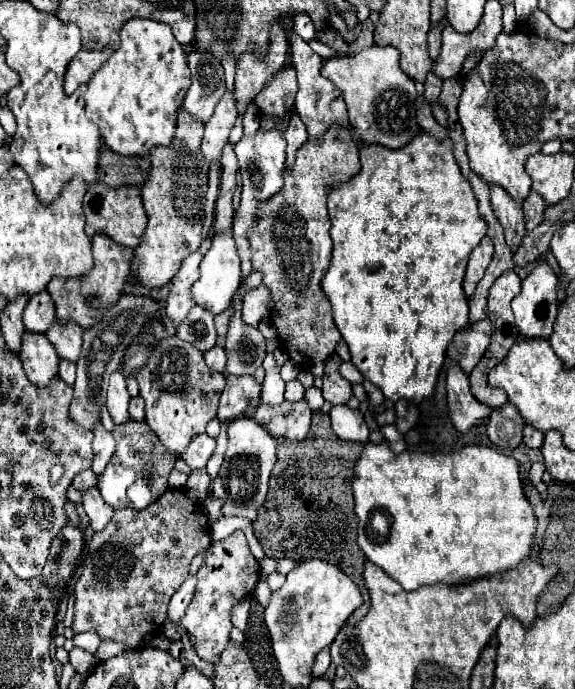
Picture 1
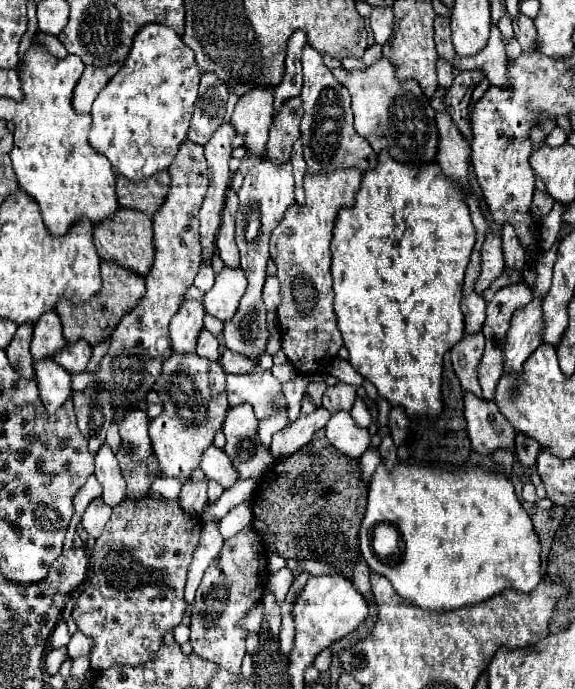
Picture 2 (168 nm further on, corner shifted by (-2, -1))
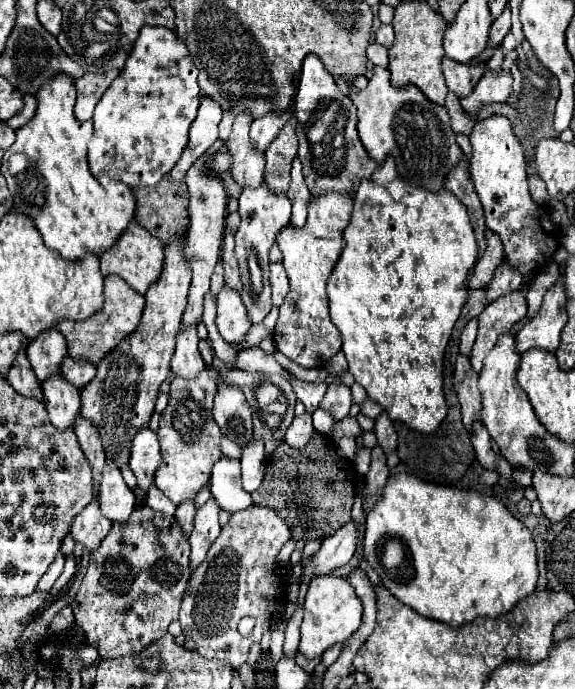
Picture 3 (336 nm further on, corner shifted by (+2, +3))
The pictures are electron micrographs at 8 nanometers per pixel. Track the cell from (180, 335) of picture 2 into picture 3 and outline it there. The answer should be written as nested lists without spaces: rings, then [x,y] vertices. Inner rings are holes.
[[[182,329],[176,339],[176,351],[172,355],[172,375],[182,379],[194,379],[202,373],[206,363],[198,353],[198,335],[194,329]]]

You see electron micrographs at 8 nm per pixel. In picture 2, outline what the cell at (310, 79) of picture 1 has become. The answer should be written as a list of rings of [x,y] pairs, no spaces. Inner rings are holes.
[[[306,45],[302,51],[302,67],[304,67],[304,85],[300,97],[304,105],[304,117],[300,131],[302,131],[302,149],[304,149],[304,159],[308,163],[308,171],[328,173],[338,167],[358,167],[360,171],[374,169],[376,153],[368,145],[368,141],[354,131],[352,125],[348,91],[342,85],[338,85],[332,71],[324,65],[322,55],[310,45]]]

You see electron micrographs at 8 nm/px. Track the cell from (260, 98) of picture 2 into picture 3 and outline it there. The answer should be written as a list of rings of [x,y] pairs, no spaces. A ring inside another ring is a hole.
[[[238,113],[230,139],[226,141],[228,153],[232,157],[230,173],[240,187],[260,187],[264,183],[264,153],[258,153],[250,143],[250,113]]]

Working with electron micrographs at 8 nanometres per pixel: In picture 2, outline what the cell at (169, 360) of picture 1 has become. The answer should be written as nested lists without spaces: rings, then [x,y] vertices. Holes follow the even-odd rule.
[[[172,351],[172,355],[164,361],[162,373],[152,387],[162,401],[162,413],[150,421],[152,449],[164,477],[180,477],[184,481],[190,479],[190,473],[200,463],[200,455],[208,445],[212,445],[214,433],[224,425],[228,413],[224,389],[226,373],[218,361],[178,351]]]

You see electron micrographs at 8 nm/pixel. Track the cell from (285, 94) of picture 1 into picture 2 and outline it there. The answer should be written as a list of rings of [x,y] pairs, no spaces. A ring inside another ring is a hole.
[[[290,97],[282,103],[280,111],[272,119],[270,137],[266,145],[266,155],[278,161],[290,157],[292,143],[300,137],[300,119],[302,119],[302,101],[300,97]]]

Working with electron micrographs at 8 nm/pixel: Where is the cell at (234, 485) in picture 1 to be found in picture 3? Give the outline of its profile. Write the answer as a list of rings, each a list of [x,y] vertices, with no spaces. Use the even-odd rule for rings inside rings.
[[[224,381],[218,385],[212,417],[222,433],[240,447],[246,447],[252,439],[252,409],[248,407],[242,389],[236,385]]]

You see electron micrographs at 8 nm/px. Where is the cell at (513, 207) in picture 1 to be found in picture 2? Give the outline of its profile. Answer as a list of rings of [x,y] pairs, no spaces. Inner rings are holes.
[[[504,223],[502,225],[502,249],[504,249],[504,261],[506,261],[506,267],[512,267],[512,269],[522,269],[524,261],[526,261],[526,253],[522,249],[522,243],[520,239],[516,237],[516,229],[510,227],[510,223]]]

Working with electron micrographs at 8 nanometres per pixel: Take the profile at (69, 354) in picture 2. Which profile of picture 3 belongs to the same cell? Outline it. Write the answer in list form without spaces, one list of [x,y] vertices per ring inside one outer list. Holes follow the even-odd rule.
[[[66,357],[66,361],[62,363],[62,377],[66,377],[66,381],[76,389],[82,389],[96,377],[96,367],[86,365],[86,361],[72,361],[70,357]]]

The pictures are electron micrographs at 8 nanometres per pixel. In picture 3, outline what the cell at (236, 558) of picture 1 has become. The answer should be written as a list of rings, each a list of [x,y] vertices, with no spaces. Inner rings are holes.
[[[250,505],[230,517],[228,525],[222,527],[220,537],[212,543],[206,559],[192,571],[186,587],[180,607],[180,625],[186,637],[186,649],[208,659],[224,659],[234,665],[234,669],[246,663],[250,647],[262,639],[264,623],[272,617],[274,621],[282,617],[288,583],[276,557],[290,537],[290,527],[270,507]],[[246,615],[256,619],[250,637],[242,637],[238,633],[238,623]]]

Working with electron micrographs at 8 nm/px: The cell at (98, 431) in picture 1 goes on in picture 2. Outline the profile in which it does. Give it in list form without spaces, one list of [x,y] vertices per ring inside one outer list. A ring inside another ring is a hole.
[[[104,443],[100,447],[100,451],[96,453],[96,473],[98,481],[102,483],[102,499],[110,505],[110,507],[116,507],[118,503],[124,501],[124,493],[126,493],[126,483],[122,479],[122,473],[120,473],[120,465],[110,449],[108,443]]]

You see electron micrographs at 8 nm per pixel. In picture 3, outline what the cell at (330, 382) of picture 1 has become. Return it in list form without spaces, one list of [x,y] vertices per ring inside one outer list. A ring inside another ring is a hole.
[[[332,383],[328,385],[328,391],[320,403],[320,407],[334,417],[334,421],[342,421],[348,417],[348,411],[352,407],[352,395],[350,389],[342,383]]]

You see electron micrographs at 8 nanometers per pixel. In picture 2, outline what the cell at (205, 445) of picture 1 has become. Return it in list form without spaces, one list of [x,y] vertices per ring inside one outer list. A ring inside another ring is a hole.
[[[210,445],[204,453],[202,453],[202,461],[200,461],[200,469],[204,471],[204,475],[208,479],[216,479],[220,483],[224,483],[224,487],[230,487],[236,483],[236,469],[232,467],[230,459],[224,455],[222,449],[218,449],[216,445]]]

